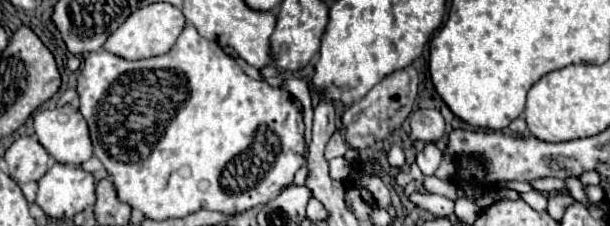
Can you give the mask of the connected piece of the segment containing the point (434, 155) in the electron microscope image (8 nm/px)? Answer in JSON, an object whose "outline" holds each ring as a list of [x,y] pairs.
{"outline":[[[434,143],[426,145],[426,147],[416,155],[416,163],[418,163],[418,167],[420,167],[420,171],[422,171],[424,175],[434,175],[436,169],[438,169],[438,165],[440,165],[440,159],[442,159],[442,153],[440,153],[440,149],[438,149]]]}

